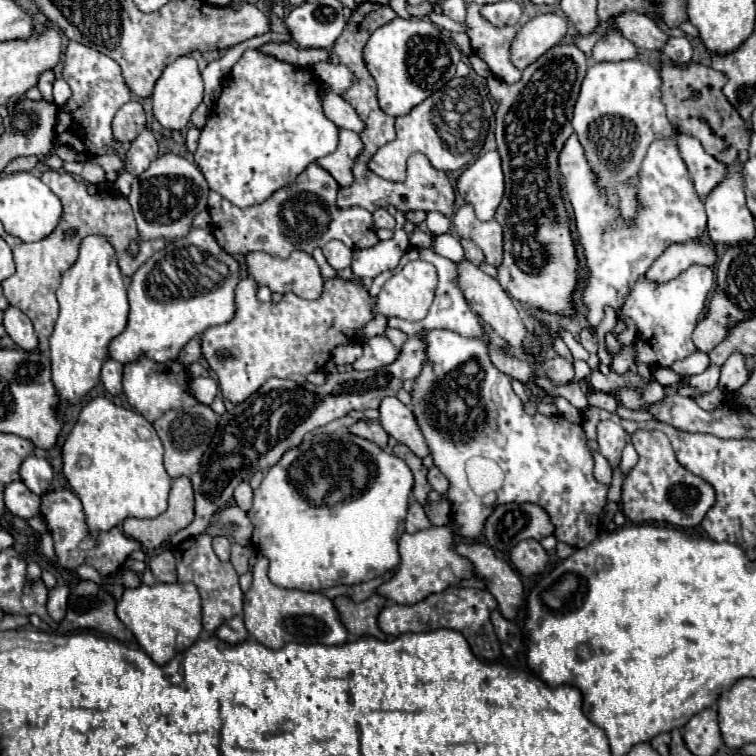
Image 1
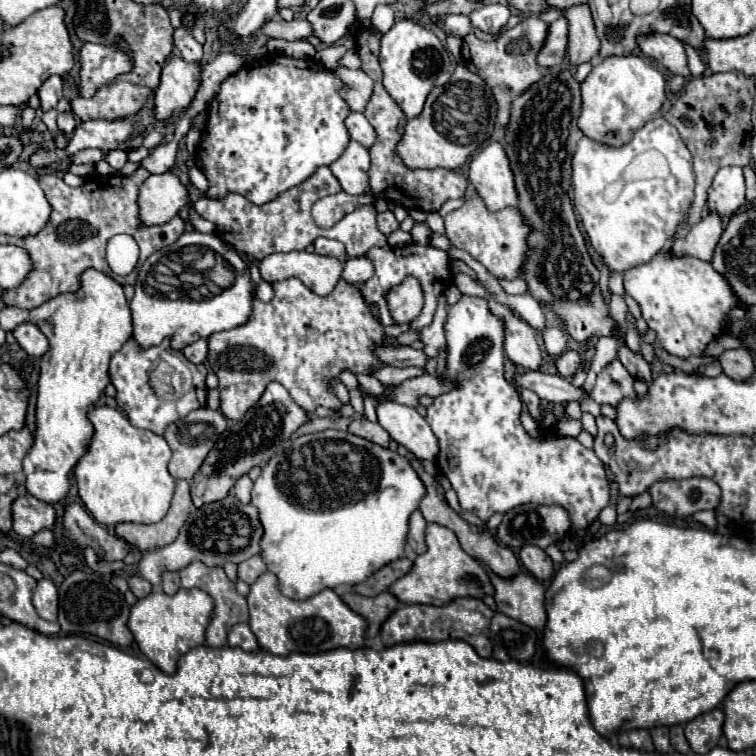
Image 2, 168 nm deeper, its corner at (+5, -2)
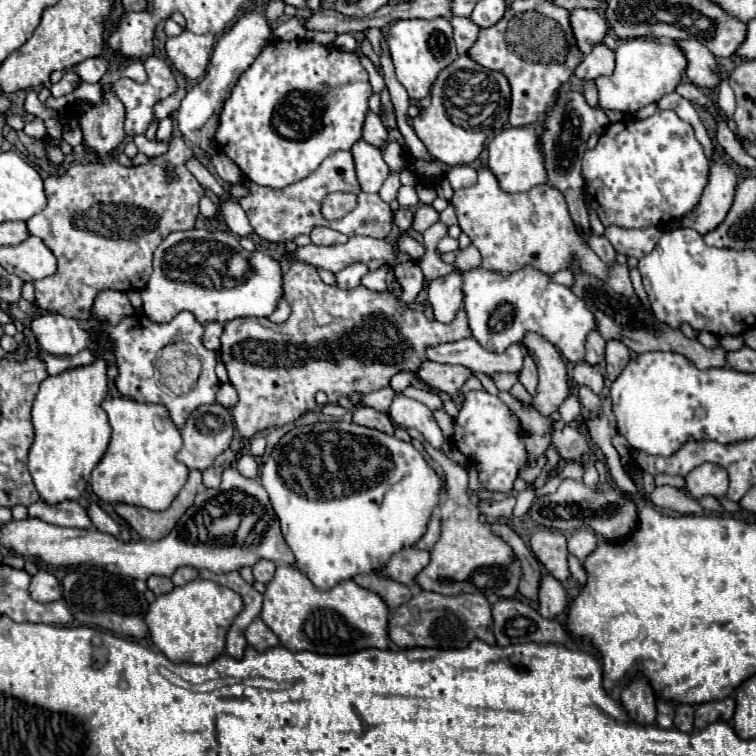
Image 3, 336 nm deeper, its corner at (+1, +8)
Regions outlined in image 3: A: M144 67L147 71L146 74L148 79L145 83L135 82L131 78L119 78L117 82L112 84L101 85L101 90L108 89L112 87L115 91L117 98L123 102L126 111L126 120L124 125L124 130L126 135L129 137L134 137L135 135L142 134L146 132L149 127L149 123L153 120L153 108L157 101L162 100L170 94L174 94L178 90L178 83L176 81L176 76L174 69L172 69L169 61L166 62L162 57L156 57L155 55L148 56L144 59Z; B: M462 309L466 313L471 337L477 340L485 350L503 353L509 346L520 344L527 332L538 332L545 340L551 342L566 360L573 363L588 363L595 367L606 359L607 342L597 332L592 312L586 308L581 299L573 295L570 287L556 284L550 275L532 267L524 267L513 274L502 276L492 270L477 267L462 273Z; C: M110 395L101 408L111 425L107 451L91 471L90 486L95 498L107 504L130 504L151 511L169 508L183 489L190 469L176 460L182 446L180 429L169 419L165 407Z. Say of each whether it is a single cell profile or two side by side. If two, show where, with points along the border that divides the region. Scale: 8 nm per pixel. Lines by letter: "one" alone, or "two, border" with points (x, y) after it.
A: one
B: two, border (596, 329), (592, 329), (585, 336), (584, 362)
C: one

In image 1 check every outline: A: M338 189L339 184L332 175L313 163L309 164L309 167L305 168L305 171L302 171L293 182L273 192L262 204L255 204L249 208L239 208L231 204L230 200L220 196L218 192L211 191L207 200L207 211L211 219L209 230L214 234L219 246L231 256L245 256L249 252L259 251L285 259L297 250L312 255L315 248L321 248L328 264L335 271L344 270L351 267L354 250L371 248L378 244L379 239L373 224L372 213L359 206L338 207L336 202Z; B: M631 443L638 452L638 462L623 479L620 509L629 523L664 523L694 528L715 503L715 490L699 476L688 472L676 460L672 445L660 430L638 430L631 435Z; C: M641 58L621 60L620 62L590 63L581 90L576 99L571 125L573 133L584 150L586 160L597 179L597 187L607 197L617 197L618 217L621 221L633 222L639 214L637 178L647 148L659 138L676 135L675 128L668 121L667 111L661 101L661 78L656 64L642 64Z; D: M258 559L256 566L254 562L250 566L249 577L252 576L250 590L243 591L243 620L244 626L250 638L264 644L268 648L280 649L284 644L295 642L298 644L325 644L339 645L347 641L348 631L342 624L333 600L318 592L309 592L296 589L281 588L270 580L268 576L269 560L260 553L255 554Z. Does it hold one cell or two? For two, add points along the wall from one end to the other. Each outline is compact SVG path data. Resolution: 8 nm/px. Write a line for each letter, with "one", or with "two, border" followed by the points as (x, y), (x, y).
A: two, border (321, 248), (331, 239), (339, 239), (353, 250)
B: one
C: one
D: one

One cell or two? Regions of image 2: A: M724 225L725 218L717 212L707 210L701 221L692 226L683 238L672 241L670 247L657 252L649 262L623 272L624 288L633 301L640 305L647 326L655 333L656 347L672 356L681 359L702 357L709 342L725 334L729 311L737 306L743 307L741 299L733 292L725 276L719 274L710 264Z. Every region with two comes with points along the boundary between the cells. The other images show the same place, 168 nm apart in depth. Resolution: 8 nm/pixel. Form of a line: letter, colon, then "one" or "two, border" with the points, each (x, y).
A: two, border (669, 249), (675, 253), (684, 253), (704, 259), (709, 263)

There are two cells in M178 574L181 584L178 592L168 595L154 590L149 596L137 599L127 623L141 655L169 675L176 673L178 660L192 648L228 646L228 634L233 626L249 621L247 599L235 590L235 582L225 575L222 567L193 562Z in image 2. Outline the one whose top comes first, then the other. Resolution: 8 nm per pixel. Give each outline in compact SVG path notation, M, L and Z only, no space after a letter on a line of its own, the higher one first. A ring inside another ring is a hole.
M201 562L189 563L179 573L181 587L186 589L199 588L214 600L214 611L206 630L206 645L211 648L228 646L228 634L237 624L248 623L249 611L247 599L235 590L235 582L225 575L222 567L208 567Z
M180 587L175 594L168 595L154 590L145 598L137 599L130 610L127 626L134 641L140 648L141 655L146 657L156 668L173 675L178 668L178 660L192 648L206 645L206 630L214 611L214 600L199 588Z

